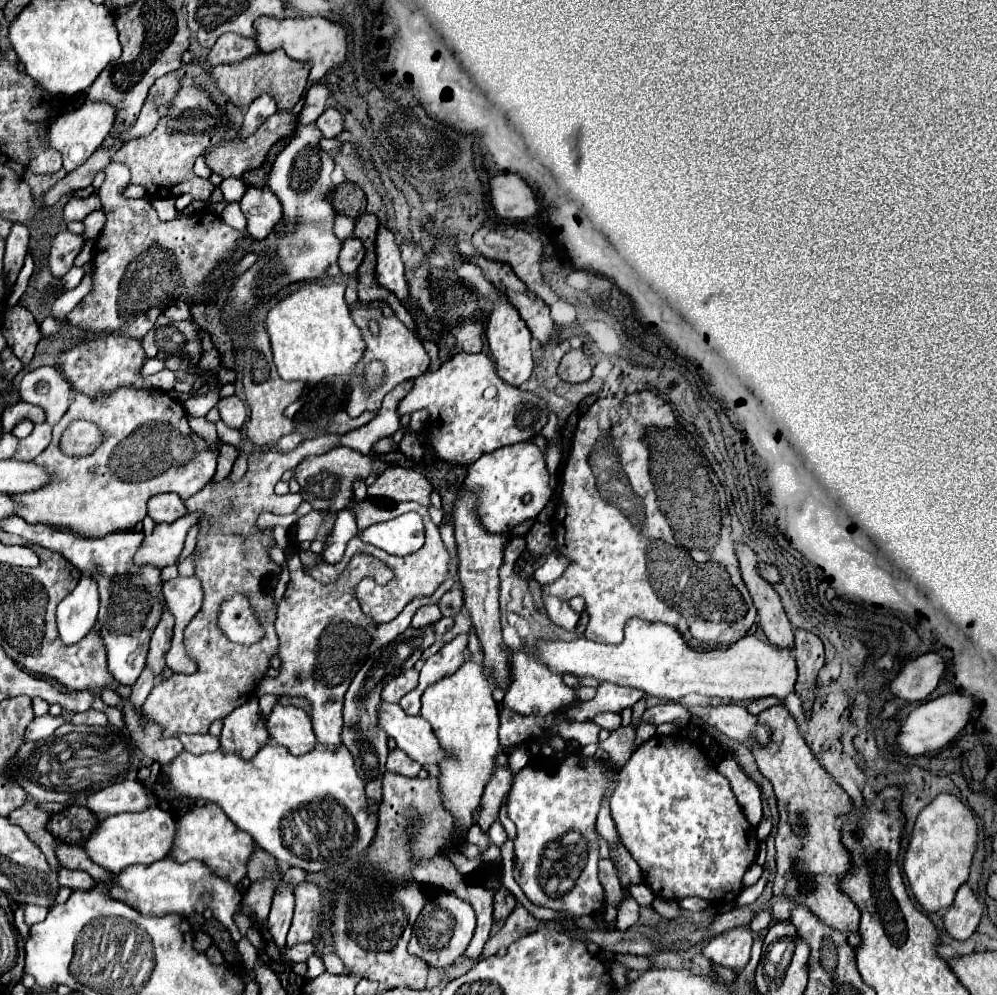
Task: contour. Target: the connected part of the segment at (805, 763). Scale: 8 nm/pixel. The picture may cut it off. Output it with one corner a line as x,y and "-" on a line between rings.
774,705
758,715
760,723
772,727
772,743
768,747
754,747
754,757
766,779
774,785
780,809
780,823
776,833
776,879
774,897
766,903
766,911
774,905
778,895
786,895
792,905
804,903
824,923
840,931
858,931
858,911
848,903
836,883
848,871
848,851
840,841
836,819
852,809
848,793
834,783
834,779
820,767
810,747
806,745
796,721
784,705

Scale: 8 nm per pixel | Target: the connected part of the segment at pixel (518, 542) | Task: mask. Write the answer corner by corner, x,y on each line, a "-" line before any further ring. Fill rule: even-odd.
510,537
504,547
504,563
514,563
524,549
526,549
524,537

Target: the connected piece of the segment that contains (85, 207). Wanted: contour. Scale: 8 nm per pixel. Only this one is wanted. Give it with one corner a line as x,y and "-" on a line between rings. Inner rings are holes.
93,193
89,198
79,199
74,198
70,199
64,207
64,221
70,223
70,221
82,221
84,215
88,215
92,209
100,209
102,203
98,195

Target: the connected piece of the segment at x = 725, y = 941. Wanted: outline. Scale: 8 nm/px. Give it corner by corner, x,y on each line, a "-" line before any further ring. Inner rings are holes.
736,927
734,931
726,931
722,935
716,935
702,953
724,967
736,969
748,963
752,949
752,933
746,927

